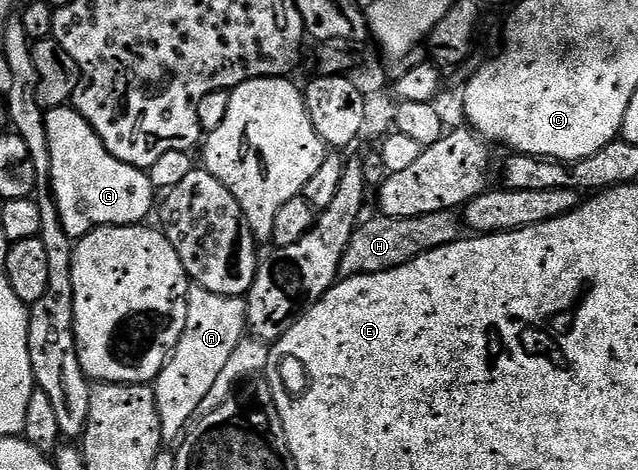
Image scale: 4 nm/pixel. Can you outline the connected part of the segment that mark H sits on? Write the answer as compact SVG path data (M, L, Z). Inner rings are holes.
M453 211L427 213L410 219L392 219L378 214L371 221L361 223L354 231L341 262L341 279L350 279L356 275L370 275L380 271L390 271L410 263L415 257L431 249L451 245L462 238L463 223L456 219ZM462 227L462 231L461 231Z

